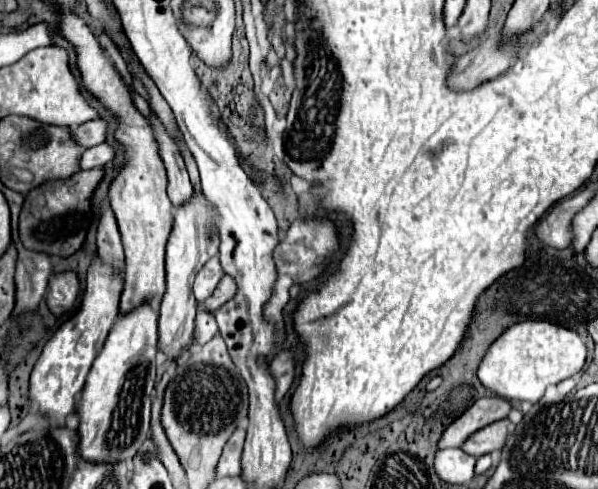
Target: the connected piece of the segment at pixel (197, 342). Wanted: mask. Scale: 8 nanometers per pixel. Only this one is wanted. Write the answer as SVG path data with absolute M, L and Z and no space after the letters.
M198 309L196 323L194 323L194 339L192 339L192 345L187 347L187 349L200 347L200 345L208 343L216 333L218 333L218 325L216 325L214 315L212 315L212 313L208 313L208 311Z

